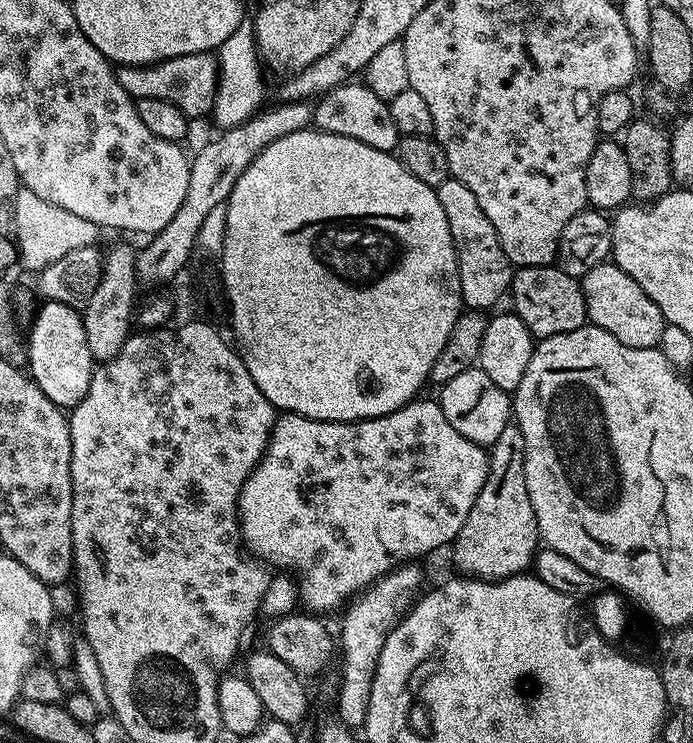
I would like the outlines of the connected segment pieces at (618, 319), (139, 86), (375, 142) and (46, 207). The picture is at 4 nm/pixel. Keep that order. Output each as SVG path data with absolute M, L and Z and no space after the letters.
M605 262L594 266L582 278L584 301L588 311L588 320L597 324L606 334L614 334L618 342L635 348L655 348L661 342L666 329L664 315L646 298L646 290L630 278L615 262Z
M195 52L169 60L159 60L157 64L126 64L116 68L116 77L133 100L142 98L162 98L178 106L190 118L207 117L216 101L216 87L220 84L220 62L212 52Z
M342 82L327 93L314 108L314 124L319 131L338 134L346 138L354 138L366 146L374 146L374 150L395 153L400 132L394 126L394 118L390 118L388 100L374 94L367 83Z
M21 187L16 196L16 241L25 265L53 264L74 250L93 247L97 243L96 235L98 229L94 222L86 222L86 218L78 218L78 214L70 214L70 210L62 210L62 206L54 206L54 202L46 202L46 198L38 198L38 194Z

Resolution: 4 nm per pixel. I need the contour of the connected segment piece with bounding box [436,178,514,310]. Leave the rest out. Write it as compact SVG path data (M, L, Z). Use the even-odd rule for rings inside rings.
M450 178L436 188L436 193L438 202L442 202L442 210L446 210L446 222L450 226L452 241L456 247L463 307L468 310L492 308L503 296L505 299L509 295L514 265L506 258L502 242L498 242L498 234L494 234L490 218L486 218L482 206L478 206L478 198L474 198L474 193L467 186Z

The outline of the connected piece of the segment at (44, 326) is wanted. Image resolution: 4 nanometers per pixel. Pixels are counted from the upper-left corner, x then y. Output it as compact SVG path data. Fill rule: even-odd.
M50 300L41 305L31 317L32 329L26 332L26 368L32 381L42 390L42 394L46 394L46 398L50 398L50 402L54 402L61 410L71 410L78 406L78 402L82 402L82 398L86 398L94 371L90 346L86 342L84 318L77 309L62 302Z

